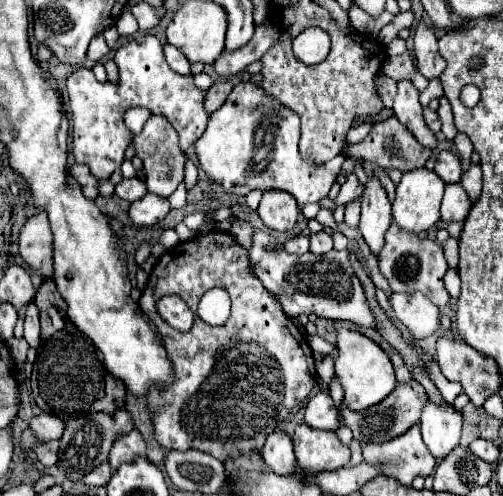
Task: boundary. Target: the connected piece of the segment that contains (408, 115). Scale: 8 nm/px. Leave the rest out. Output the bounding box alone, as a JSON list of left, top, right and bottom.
[393,80,435,148]

